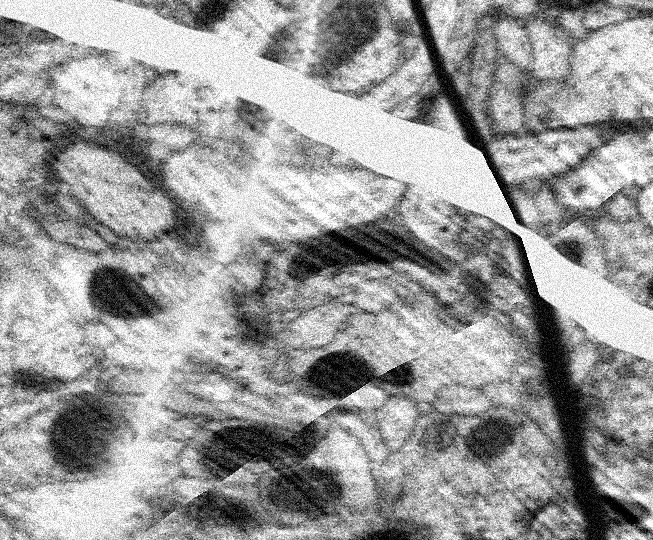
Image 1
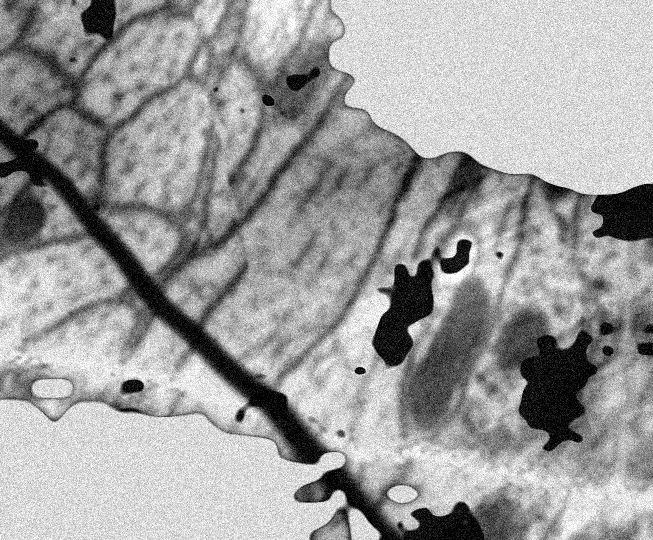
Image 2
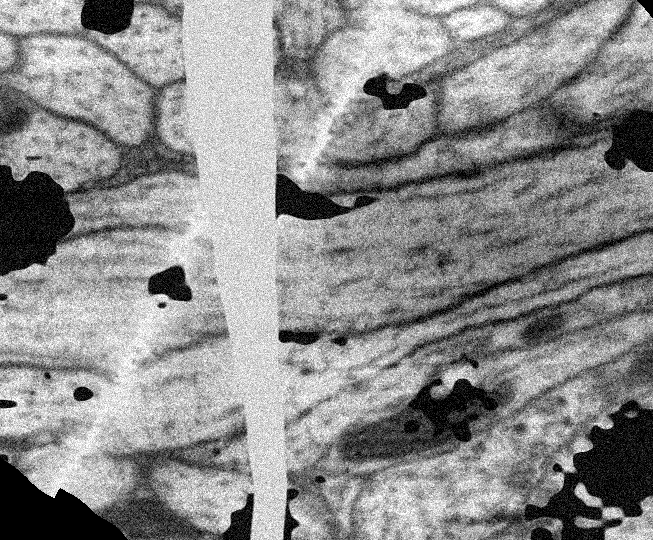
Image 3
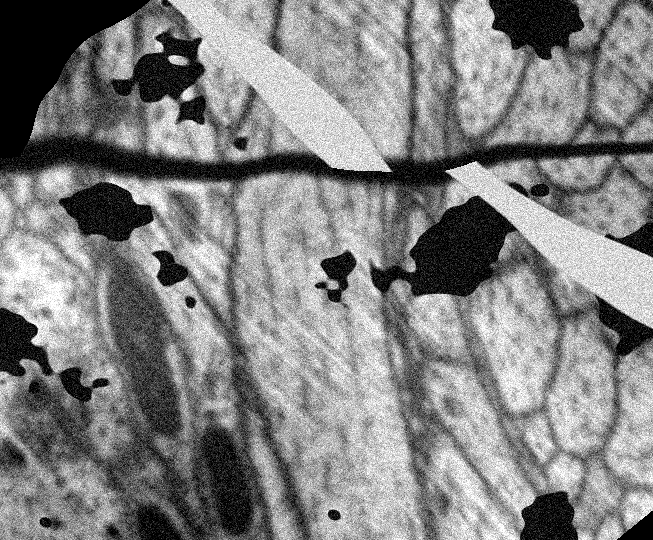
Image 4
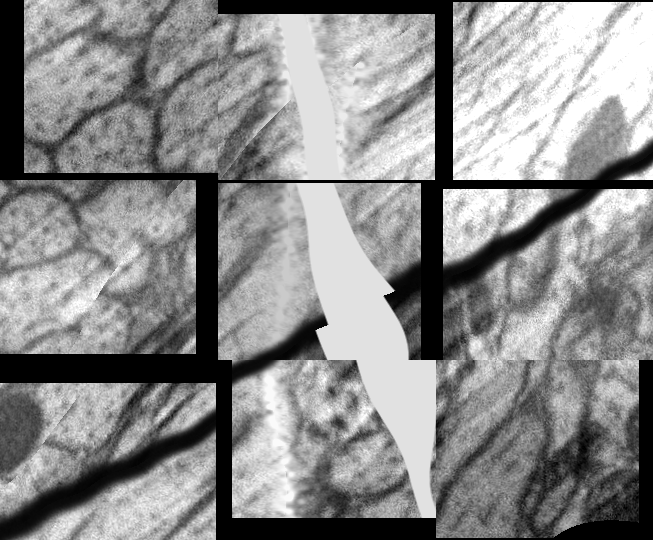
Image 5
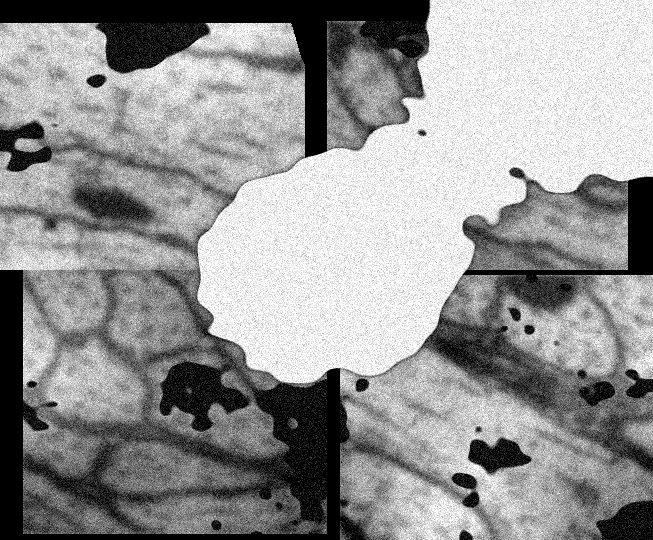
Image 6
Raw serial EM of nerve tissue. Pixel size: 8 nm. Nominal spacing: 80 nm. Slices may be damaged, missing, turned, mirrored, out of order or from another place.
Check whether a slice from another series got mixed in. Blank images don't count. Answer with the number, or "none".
1

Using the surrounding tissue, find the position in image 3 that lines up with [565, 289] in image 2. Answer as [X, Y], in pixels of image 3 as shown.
[517, 472]

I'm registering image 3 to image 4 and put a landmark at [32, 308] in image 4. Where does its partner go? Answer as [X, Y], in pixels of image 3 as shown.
[421, 531]

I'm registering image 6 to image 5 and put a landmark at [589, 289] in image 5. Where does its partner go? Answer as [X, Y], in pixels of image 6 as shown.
[605, 265]

